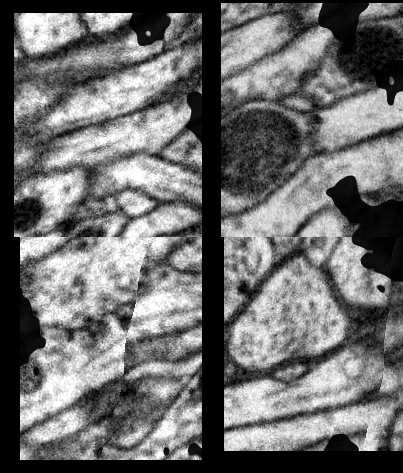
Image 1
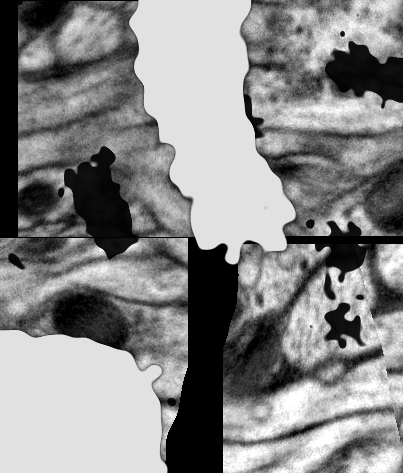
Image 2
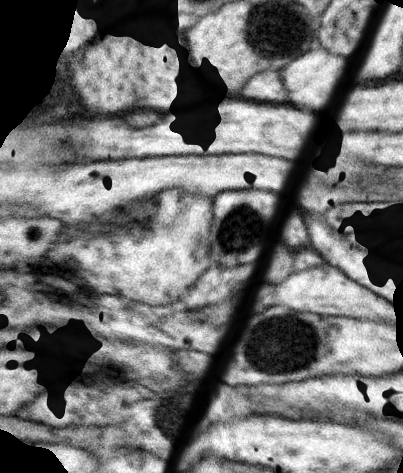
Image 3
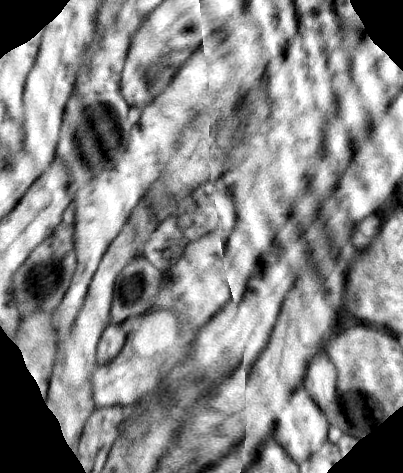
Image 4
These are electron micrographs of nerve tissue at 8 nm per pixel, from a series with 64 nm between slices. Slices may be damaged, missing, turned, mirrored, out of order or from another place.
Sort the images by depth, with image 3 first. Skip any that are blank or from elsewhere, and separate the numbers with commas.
3, 2, 1, 4

